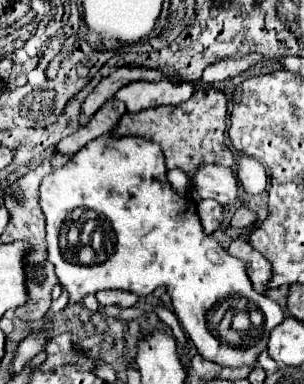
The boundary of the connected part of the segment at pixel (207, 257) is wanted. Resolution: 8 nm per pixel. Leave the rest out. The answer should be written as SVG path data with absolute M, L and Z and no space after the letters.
M104 134L88 142L68 164L42 180L40 208L46 218L48 260L56 266L56 276L68 290L68 306L98 290L128 290L146 296L154 292L156 286L164 286L172 298L174 312L198 354L222 366L256 366L256 356L266 348L270 330L286 318L284 310L274 300L252 288L246 264L230 256L214 236L204 232L194 200L172 190L166 180L162 148L152 140Z

